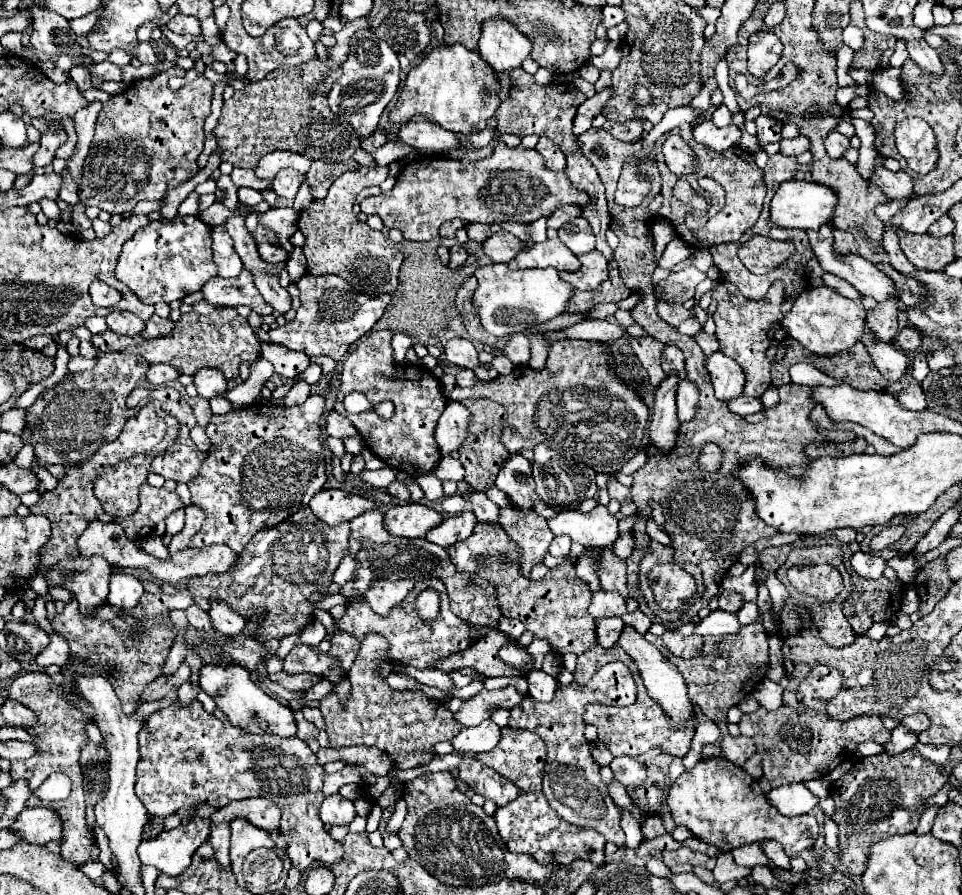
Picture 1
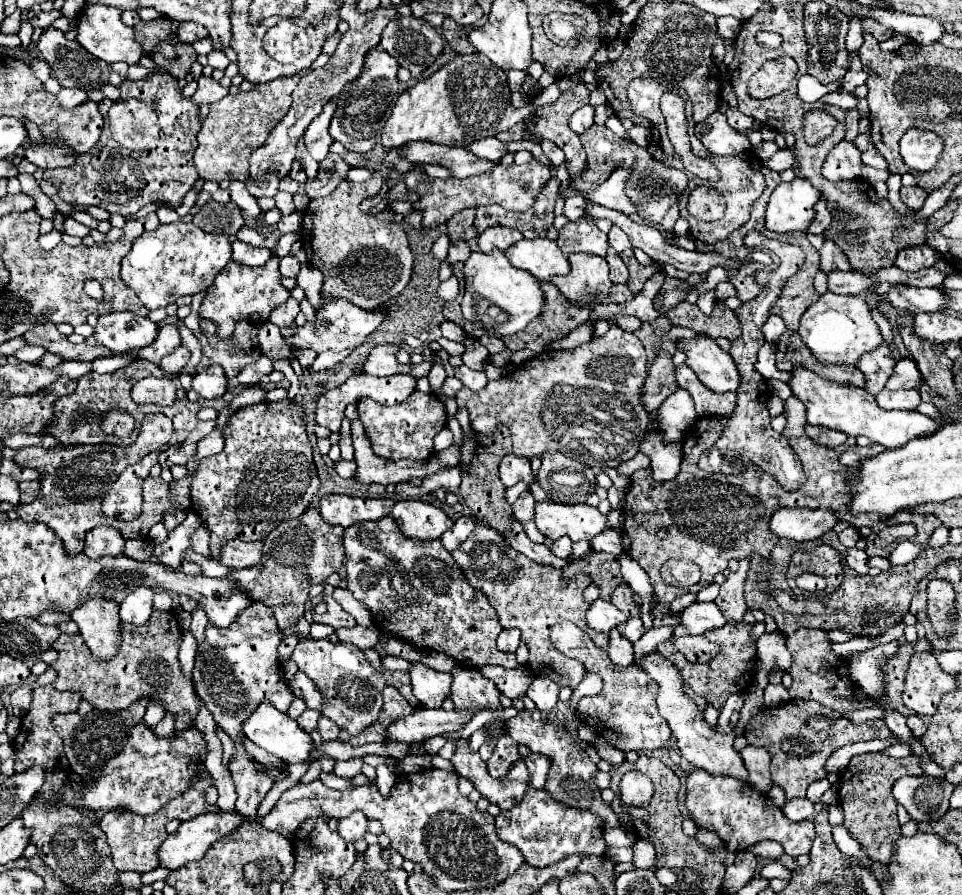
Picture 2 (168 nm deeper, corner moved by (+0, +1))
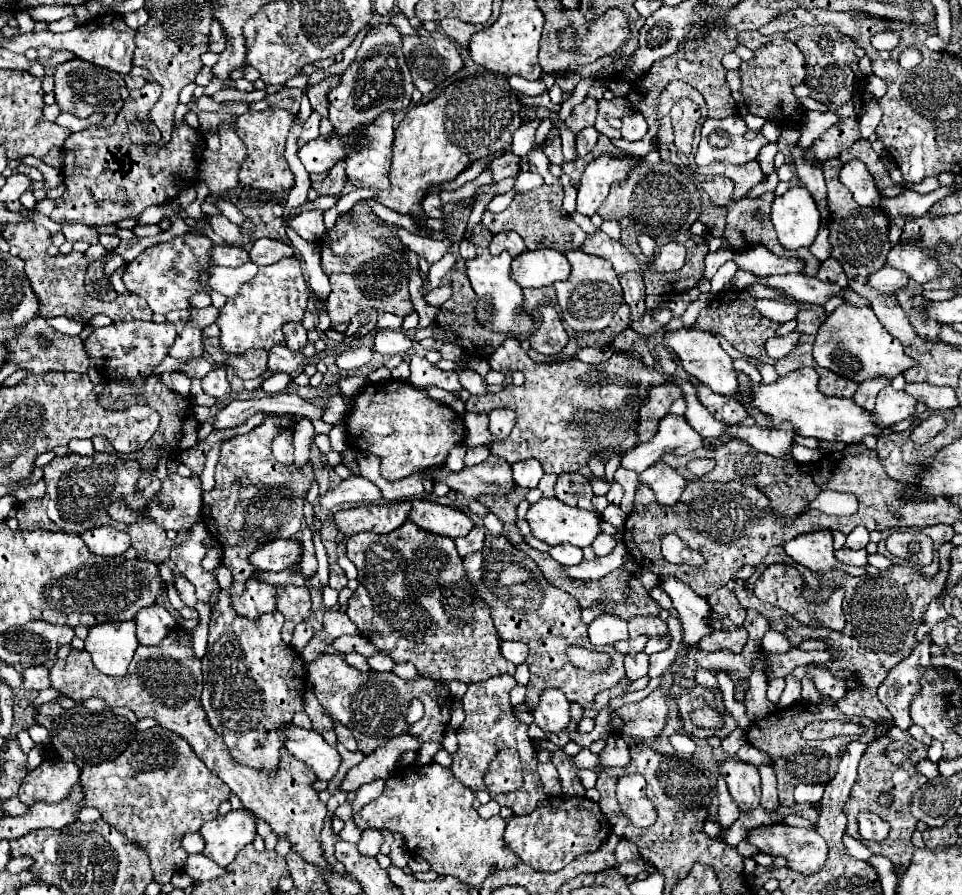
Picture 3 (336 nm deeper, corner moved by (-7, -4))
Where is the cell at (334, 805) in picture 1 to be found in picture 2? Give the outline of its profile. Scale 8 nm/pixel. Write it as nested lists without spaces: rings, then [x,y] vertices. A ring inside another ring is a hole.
[[[354,811],[352,815],[338,819],[338,833],[346,839],[346,841],[358,841],[364,837],[366,833],[366,815],[362,811]]]

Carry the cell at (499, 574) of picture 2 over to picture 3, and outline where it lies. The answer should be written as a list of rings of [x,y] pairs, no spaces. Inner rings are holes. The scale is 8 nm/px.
[[[487,534],[485,546],[463,558],[463,566],[467,572],[467,580],[475,588],[475,592],[485,600],[491,610],[491,618],[495,622],[499,640],[515,640],[525,642],[529,646],[529,656],[525,666],[531,672],[531,680],[527,684],[525,706],[531,712],[545,688],[559,688],[567,696],[569,702],[581,704],[581,708],[593,708],[595,694],[601,690],[613,688],[625,676],[623,654],[617,654],[612,645],[593,646],[587,638],[587,626],[581,622],[581,608],[577,600],[551,586],[541,574],[539,566],[519,548],[515,548],[505,536]],[[569,646],[581,646],[593,652],[606,652],[611,656],[609,670],[603,672],[587,672],[583,668],[573,666],[567,660]]]

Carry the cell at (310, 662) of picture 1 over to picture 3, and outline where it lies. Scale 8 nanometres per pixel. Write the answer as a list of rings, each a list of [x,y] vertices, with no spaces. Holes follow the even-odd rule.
[[[321,654],[315,662],[307,664],[307,672],[321,706],[329,712],[335,724],[351,728],[361,752],[371,754],[381,748],[387,740],[391,740],[391,736],[399,736],[403,732],[413,732],[413,736],[419,736],[421,744],[431,740],[443,740],[447,722],[451,720],[453,700],[449,688],[441,682],[431,682],[429,678],[403,680],[391,672],[363,674],[357,668],[349,666],[339,654]],[[413,698],[419,698],[423,702],[425,716],[415,724],[407,724],[405,716]]]

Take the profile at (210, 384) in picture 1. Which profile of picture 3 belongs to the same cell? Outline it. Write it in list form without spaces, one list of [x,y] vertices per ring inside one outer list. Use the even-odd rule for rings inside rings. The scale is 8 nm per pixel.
[[[215,368],[211,370],[203,380],[201,380],[201,386],[205,390],[205,394],[209,396],[215,396],[215,398],[225,398],[229,396],[229,382],[227,382],[227,374],[225,374],[225,368]]]

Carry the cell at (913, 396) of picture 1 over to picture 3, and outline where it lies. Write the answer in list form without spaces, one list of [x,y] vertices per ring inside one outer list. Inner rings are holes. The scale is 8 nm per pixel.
[[[887,386],[879,392],[875,402],[875,424],[885,428],[901,422],[913,414],[915,404],[917,400],[913,396],[907,396],[907,392],[893,390],[893,386]]]

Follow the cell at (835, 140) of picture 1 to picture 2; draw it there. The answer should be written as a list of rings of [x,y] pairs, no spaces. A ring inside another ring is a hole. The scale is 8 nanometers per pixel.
[[[842,139],[828,153],[828,157],[822,165],[822,173],[830,181],[856,179],[856,177],[860,177],[860,165],[862,165],[862,159],[860,159],[858,147],[852,141]]]

